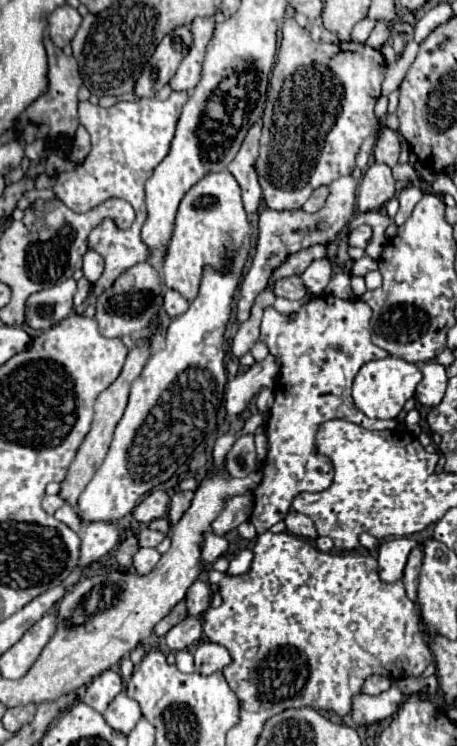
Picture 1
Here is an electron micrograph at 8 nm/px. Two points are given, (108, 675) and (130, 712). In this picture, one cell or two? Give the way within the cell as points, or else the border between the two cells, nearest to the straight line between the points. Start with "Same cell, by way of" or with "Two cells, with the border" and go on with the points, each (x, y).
Two cells, with the border (102, 713), (105, 712), (107, 706), (109, 706), (109, 704), (113, 701), (113, 698), (115, 698), (117, 694), (120, 694), (122, 691), (124, 691)

